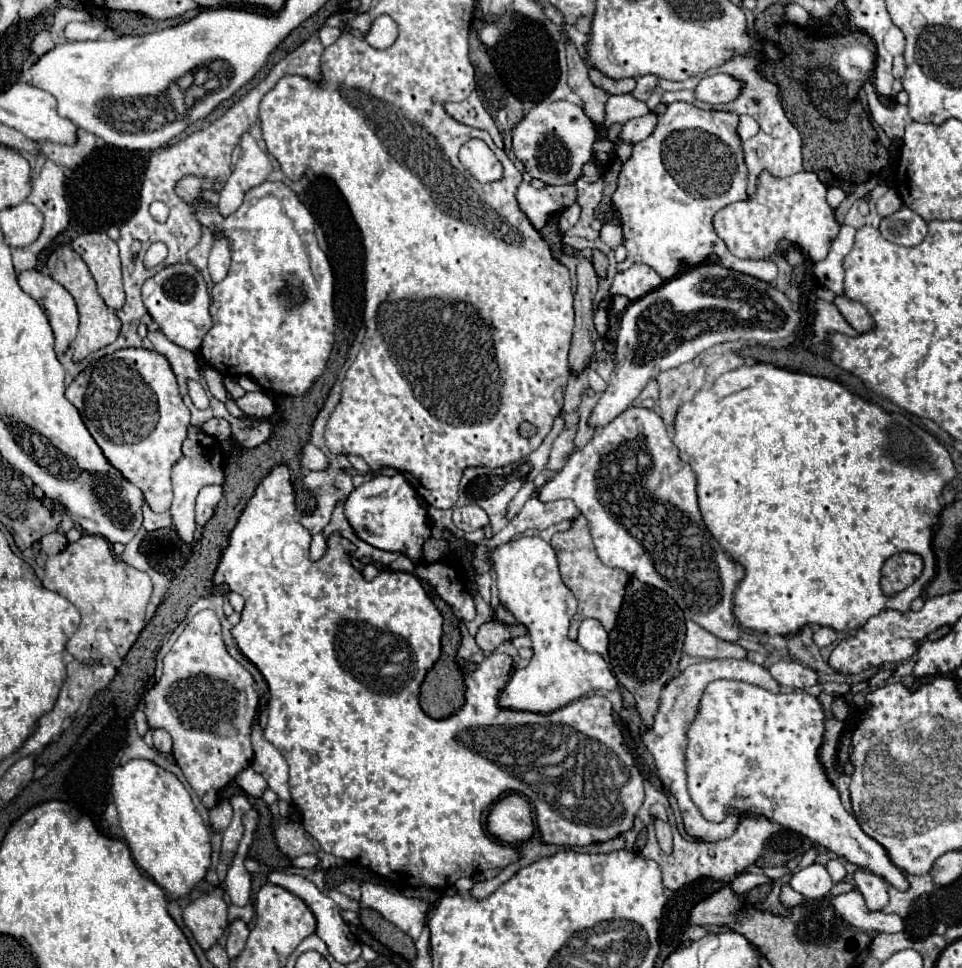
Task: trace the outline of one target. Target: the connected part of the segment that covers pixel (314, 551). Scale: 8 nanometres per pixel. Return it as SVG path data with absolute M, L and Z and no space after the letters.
M323 532L315 534L313 536L313 542L311 542L311 552L309 552L311 560L319 560L325 554L325 548L327 548L327 540L325 540Z

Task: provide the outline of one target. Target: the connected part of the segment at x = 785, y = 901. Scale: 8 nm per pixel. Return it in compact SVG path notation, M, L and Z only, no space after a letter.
M783 884L783 886L781 886L779 898L781 898L781 904L783 904L785 908L795 908L795 906L805 904L805 898L803 898L801 894L797 894L789 884Z

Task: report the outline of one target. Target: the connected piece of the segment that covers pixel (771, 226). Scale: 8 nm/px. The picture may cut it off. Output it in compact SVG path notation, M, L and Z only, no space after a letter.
M763 170L755 194L721 208L713 218L713 228L729 252L743 260L767 260L777 244L787 240L801 248L809 260L818 262L827 256L831 240L841 226L835 218L835 208L827 202L827 186L815 172L801 170L793 176L779 178Z

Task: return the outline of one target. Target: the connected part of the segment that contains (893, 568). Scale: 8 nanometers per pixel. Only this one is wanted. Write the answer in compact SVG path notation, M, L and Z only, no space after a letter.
M899 552L885 560L881 568L881 590L885 596L893 596L911 586L923 572L923 560L919 554Z

